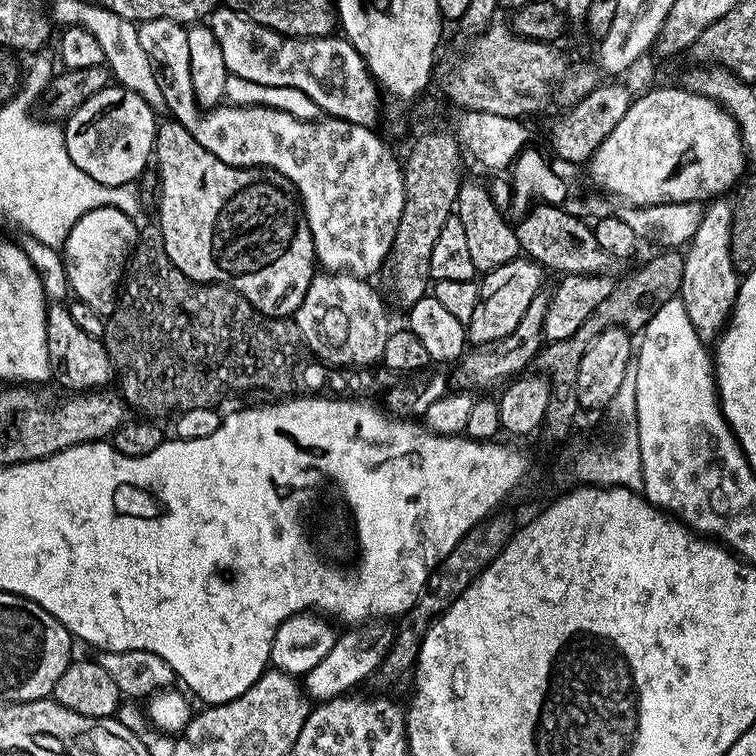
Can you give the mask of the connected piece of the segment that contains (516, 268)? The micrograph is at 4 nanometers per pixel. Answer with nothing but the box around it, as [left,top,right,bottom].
[466,258,545,345]

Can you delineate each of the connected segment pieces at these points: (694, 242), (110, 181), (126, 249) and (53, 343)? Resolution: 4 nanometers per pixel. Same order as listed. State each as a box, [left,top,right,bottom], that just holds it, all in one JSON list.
[[678,198,741,342],[63,86,157,188],[62,208,138,317],[46,302,113,390]]

